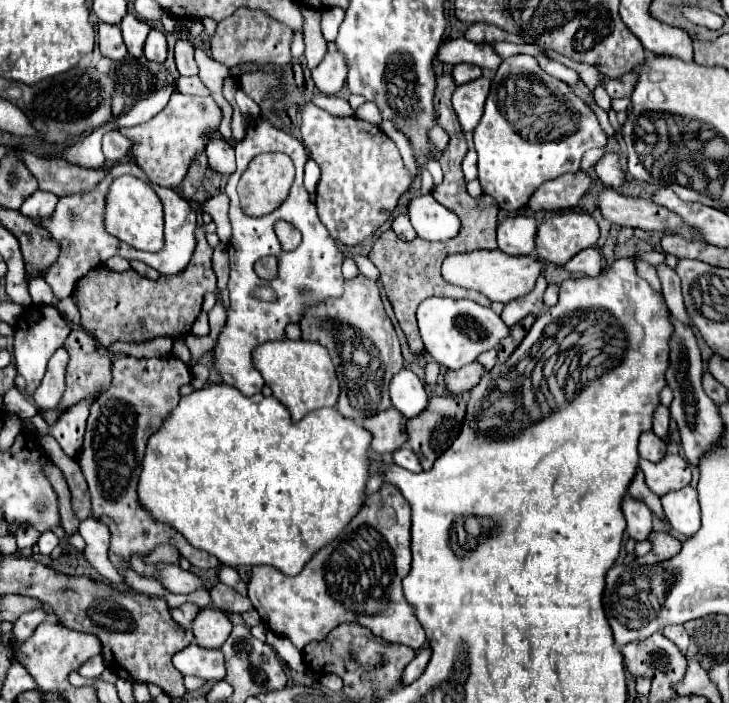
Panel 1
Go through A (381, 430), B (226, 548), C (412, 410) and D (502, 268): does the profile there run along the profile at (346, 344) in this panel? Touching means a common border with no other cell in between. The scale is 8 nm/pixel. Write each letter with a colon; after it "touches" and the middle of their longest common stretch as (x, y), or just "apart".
A: touches (376, 413)
B: touches (347, 417)
C: touches (388, 386)
D: apart

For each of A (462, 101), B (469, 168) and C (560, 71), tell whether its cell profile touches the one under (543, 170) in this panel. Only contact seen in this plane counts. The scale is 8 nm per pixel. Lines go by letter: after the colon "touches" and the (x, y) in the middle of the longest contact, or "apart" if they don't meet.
A: touches (484, 104)
B: touches (476, 164)
C: touches (549, 73)

